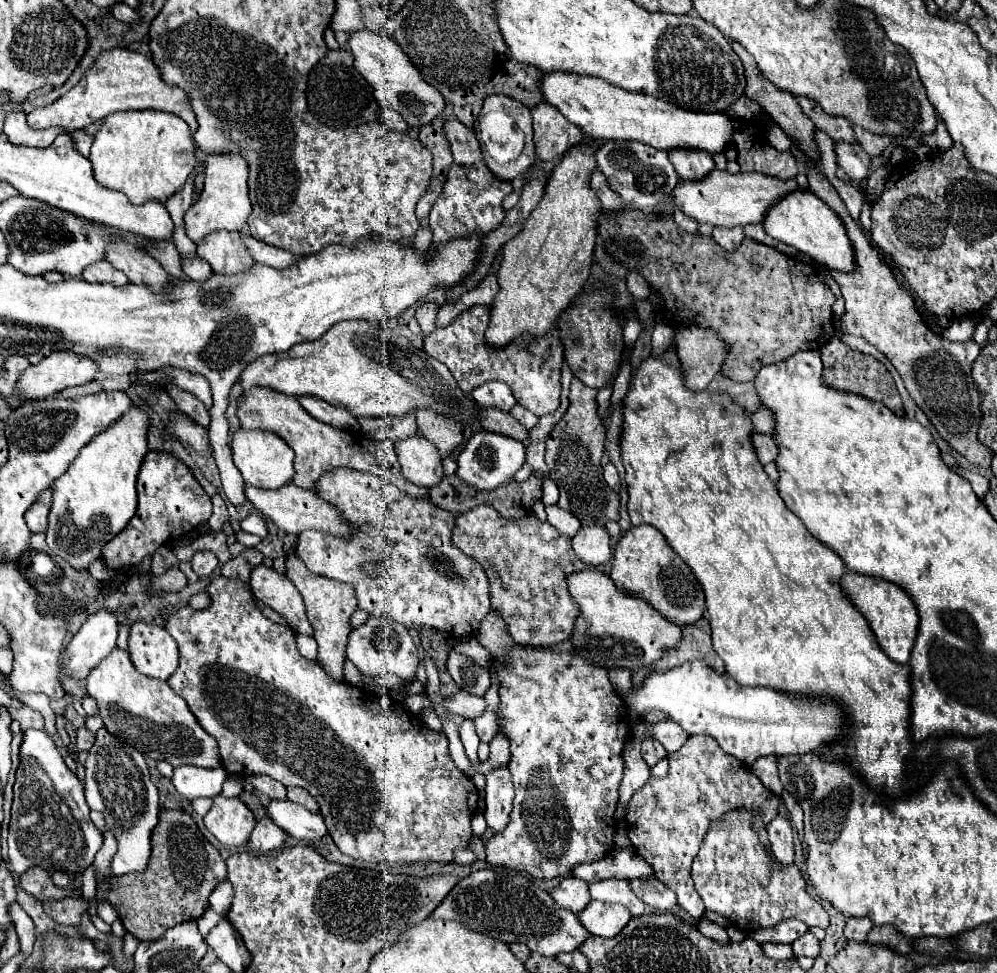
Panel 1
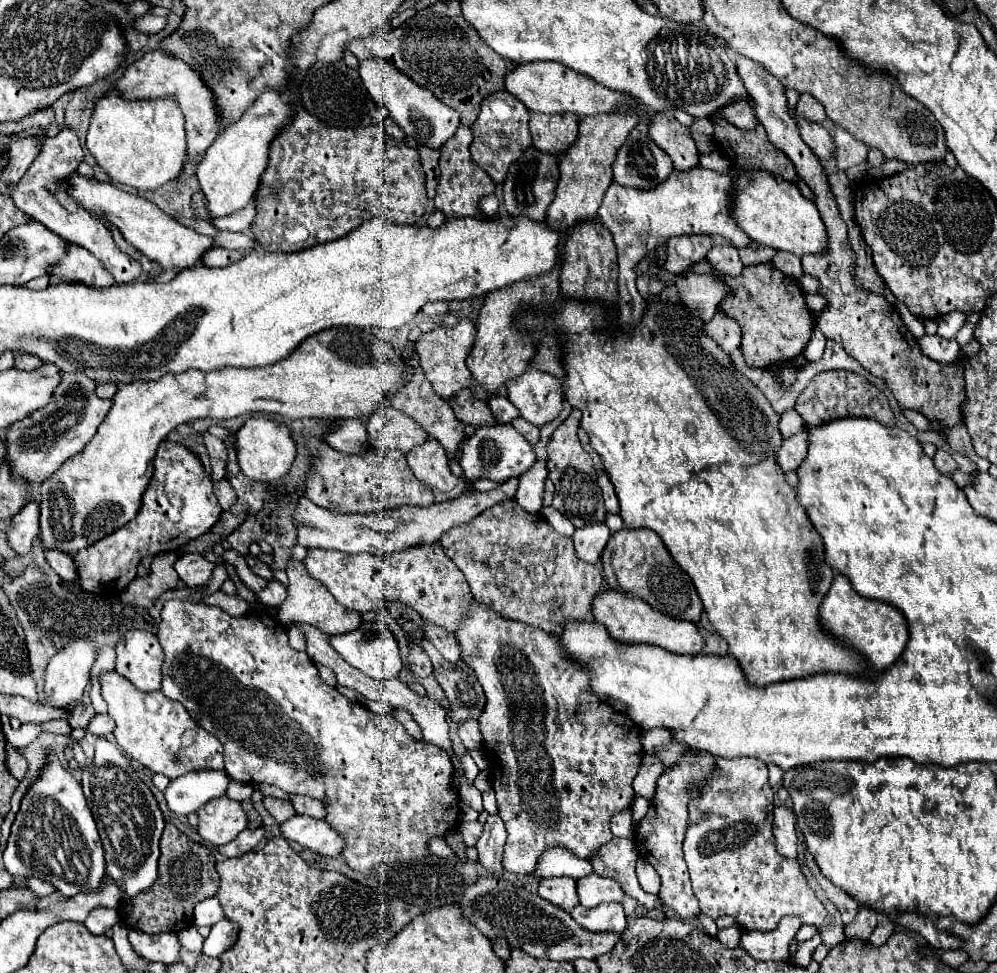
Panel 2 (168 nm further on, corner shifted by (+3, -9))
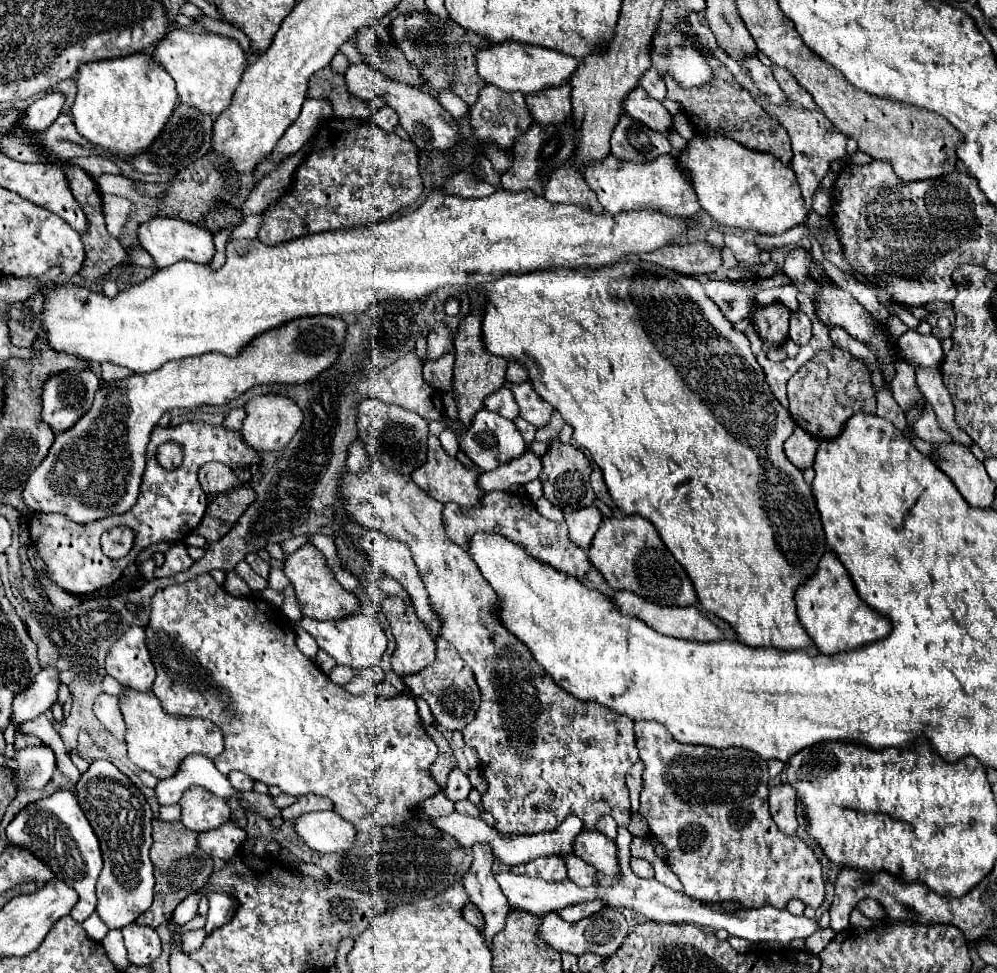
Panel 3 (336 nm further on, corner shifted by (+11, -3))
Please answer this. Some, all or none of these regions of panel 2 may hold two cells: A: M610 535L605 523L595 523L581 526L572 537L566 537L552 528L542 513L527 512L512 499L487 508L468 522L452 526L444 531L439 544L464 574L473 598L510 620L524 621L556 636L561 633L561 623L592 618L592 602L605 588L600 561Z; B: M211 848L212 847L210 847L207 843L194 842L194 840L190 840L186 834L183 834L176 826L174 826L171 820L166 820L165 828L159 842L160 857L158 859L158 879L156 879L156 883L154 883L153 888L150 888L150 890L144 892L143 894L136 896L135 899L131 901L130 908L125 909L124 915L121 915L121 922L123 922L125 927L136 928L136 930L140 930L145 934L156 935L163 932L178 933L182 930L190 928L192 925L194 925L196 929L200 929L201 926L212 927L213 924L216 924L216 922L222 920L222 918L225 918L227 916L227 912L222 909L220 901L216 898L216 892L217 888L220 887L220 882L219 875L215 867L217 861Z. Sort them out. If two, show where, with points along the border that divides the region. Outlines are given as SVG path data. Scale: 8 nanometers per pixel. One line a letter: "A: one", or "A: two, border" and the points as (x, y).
A: two, border (572, 537), (575, 553), (581, 559), (599, 564)
B: two, border (215, 896), (202, 899), (193, 908), (193, 924)

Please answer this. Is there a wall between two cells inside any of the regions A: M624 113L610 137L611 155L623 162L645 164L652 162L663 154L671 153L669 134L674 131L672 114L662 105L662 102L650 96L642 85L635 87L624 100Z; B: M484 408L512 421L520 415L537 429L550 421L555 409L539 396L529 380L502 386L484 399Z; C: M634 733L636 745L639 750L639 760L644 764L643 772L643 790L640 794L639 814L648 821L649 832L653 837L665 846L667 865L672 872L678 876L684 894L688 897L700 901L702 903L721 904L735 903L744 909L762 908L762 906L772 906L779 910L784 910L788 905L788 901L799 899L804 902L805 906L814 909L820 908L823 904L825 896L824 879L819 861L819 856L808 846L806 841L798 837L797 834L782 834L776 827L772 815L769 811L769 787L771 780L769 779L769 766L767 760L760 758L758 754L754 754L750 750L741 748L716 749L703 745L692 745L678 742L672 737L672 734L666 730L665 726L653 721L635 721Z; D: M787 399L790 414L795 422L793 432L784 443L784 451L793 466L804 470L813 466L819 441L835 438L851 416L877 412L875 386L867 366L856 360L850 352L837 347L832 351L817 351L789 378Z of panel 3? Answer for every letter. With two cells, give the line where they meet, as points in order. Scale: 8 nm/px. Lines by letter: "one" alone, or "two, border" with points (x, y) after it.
A: two, border (625, 113), (647, 125), (668, 137)
B: two, border (508, 385), (514, 400), (519, 414)
C: one
D: two, border (795, 425), (797, 424), (819, 440)

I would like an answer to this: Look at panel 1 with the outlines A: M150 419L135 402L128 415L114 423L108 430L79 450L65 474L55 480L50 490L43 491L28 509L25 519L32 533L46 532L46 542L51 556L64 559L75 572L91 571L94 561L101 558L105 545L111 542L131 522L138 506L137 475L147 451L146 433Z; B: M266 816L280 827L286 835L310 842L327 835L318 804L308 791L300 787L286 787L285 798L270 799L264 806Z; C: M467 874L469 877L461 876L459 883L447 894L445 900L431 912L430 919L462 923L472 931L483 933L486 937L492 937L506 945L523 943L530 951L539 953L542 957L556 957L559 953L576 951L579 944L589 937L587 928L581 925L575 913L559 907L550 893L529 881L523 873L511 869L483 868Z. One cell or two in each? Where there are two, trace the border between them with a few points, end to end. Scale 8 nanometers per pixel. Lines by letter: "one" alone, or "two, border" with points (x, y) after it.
A: two, border (51, 489), (52, 499), (47, 515), (46, 531)
B: two, border (285, 797), (312, 812), (318, 812)
C: one

